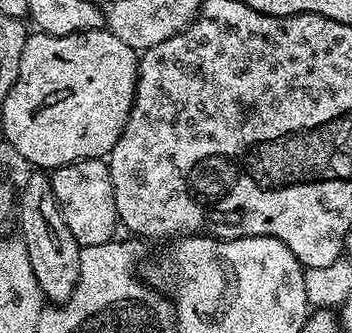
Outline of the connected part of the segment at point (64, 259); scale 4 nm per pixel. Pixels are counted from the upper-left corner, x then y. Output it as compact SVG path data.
M31 171L31 176L22 184L22 192L16 196L16 225L22 233L22 245L28 250L28 262L32 262L32 274L36 274L36 282L40 286L43 297L51 305L66 303L76 290L76 282L80 278L80 254L82 248L72 238L72 230L68 230L68 222L64 222L64 214L56 202L56 194L52 194L50 177L45 171Z

